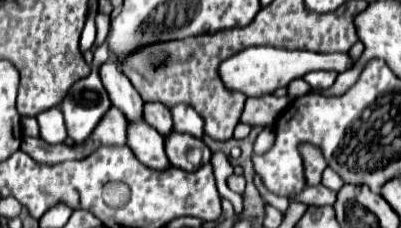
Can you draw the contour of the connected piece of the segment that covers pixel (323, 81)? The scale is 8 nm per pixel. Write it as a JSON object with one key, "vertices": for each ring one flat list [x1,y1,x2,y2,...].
{"vertices":[[319,70,319,72,309,72,307,76,303,76,309,86,313,90,325,90,325,88,331,88,335,78,337,78,337,72,325,72,325,70]]}

